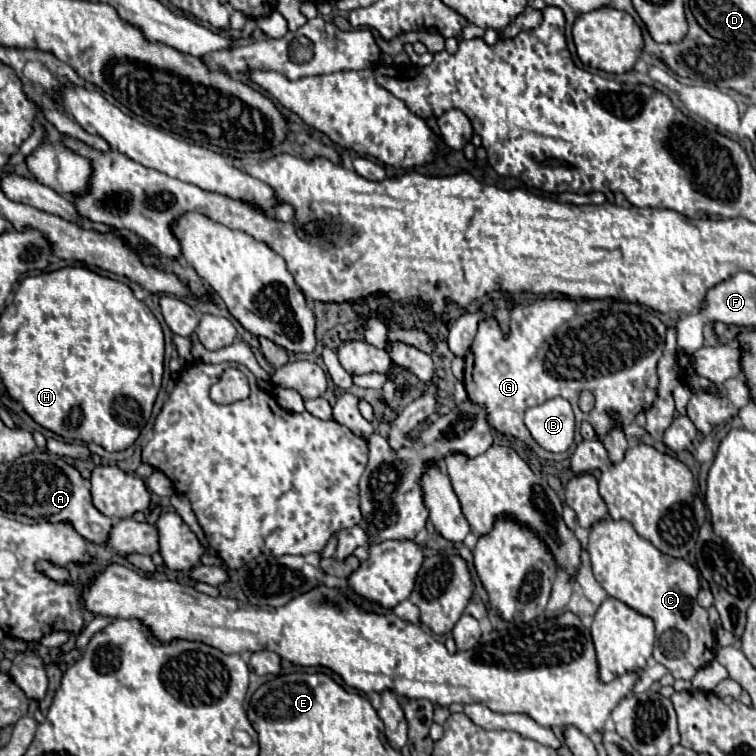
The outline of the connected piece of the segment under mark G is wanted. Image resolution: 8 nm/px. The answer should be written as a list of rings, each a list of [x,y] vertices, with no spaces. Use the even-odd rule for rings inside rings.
[[[498,299],[492,307],[510,311],[510,335],[504,337],[494,317],[478,323],[474,353],[470,347],[472,357],[466,357],[464,385],[474,403],[488,407],[488,421],[496,431],[522,441],[544,459],[562,461],[572,457],[570,449],[554,455],[536,445],[532,435],[526,431],[522,417],[528,407],[544,403],[552,397],[568,399],[576,413],[574,443],[578,445],[582,441],[582,421],[590,421],[602,439],[612,429],[612,421],[606,413],[608,409],[618,411],[622,425],[630,425],[640,411],[648,411],[650,405],[654,405],[658,397],[656,365],[664,351],[666,327],[656,315],[652,315],[652,311],[628,301],[614,301],[612,311],[610,299],[534,299],[528,303],[514,303],[512,307],[510,299]],[[584,389],[592,391],[596,399],[590,413],[582,413],[578,407],[578,397]]]

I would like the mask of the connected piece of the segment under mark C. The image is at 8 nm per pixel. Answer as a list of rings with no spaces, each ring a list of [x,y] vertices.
[[[610,517],[590,527],[588,555],[592,561],[594,577],[604,587],[604,591],[610,597],[630,605],[638,613],[652,617],[656,625],[656,637],[670,629],[676,629],[688,637],[686,653],[676,659],[668,659],[660,651],[660,647],[654,647],[654,659],[666,665],[674,679],[692,679],[696,671],[714,657],[714,653],[708,649],[708,645],[714,645],[708,611],[696,601],[700,589],[700,575],[688,561],[666,557],[654,545],[650,545],[650,541],[640,537],[628,521],[614,521]]]

